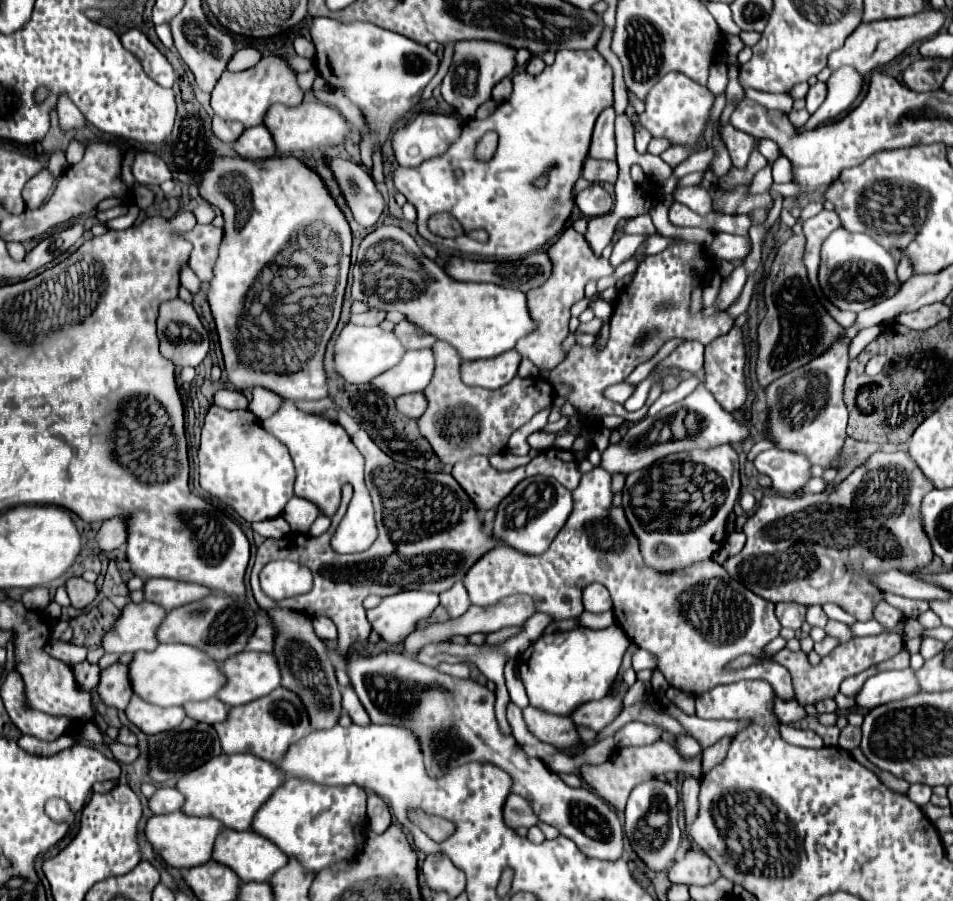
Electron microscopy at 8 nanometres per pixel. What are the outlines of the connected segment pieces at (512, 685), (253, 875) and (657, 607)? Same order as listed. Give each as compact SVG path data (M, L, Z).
M507 662L507 668L505 668L505 680L507 680L507 690L509 690L511 702L515 702L519 708L525 708L525 706L529 704L529 700L527 700L523 682L521 682L517 670L515 670L515 662Z
M221 828L211 856L217 862L229 866L239 876L239 880L243 880L243 882L267 882L289 860L287 854L283 850L279 850L271 840L259 836L251 830L237 832L237 830L229 830L229 828Z
M593 468L587 472L579 486L571 492L575 494L575 508L567 520L567 524L561 528L549 550L541 556L523 556L521 552L509 548L509 546L495 546L487 556L481 556L473 566L471 572L463 578L463 584L469 592L469 598L477 606L489 606L499 602L501 598L513 596L513 594L529 594L535 598L537 612L547 612L555 620L565 620L565 618L577 618L584 611L582 604L582 592L585 586L599 582L603 584L613 598L613 612L617 624L627 632L629 640L635 644L655 654L659 658L657 668L663 672L667 682L691 696L699 696L703 692L713 690L715 686L721 684L731 684L735 680L753 680L761 678L767 680L775 694L781 700L793 700L793 684L787 668L773 664L773 662L759 662L743 670L733 670L727 672L725 666L741 656L741 654L753 654L757 658L763 658L763 646L769 644L773 638L779 636L781 624L775 618L775 604L767 602L765 598L753 594L749 588L745 588L741 582L735 582L723 566L719 566L715 560L707 560L703 564L691 566L687 570L671 572L671 574L661 574L655 572L653 568L643 564L639 544L635 534L629 528L629 522L625 520L623 508L613 508L611 506L611 476L607 476L605 470Z

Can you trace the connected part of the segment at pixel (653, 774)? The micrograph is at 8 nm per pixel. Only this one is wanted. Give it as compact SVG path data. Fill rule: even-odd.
M655 742L651 746L639 746L639 748L615 748L611 758L599 766L581 766L579 768L579 776L597 792L599 798L607 800L607 804L613 804L613 808L617 812L623 812L625 808L625 802L629 798L629 792L641 784L643 780L653 780L653 778L659 778L667 772L673 772L677 768L689 768L689 774L691 776L699 776L699 770L701 770L701 762L699 760L685 760L681 758L675 748L667 742Z

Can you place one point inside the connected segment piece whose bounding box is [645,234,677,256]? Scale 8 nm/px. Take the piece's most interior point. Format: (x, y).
(655, 244)

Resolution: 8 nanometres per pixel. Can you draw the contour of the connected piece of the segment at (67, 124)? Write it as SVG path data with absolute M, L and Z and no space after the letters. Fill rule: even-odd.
M59 96L57 114L59 114L61 130L75 130L75 128L83 128L87 124L87 120L79 112L79 108L71 102L69 96Z

